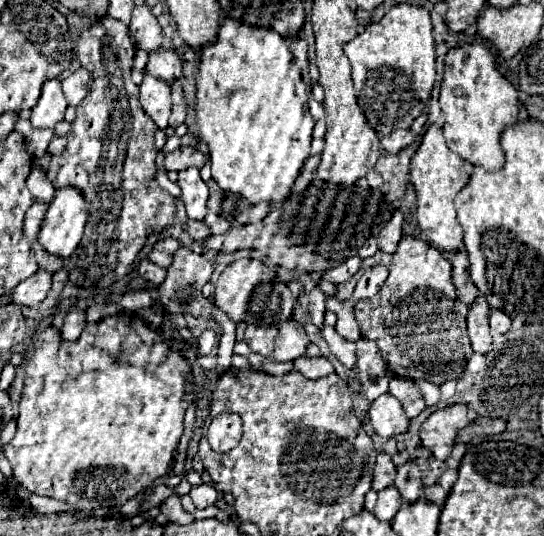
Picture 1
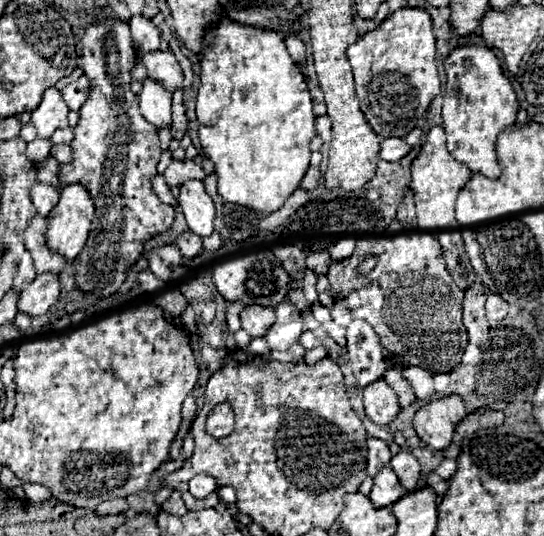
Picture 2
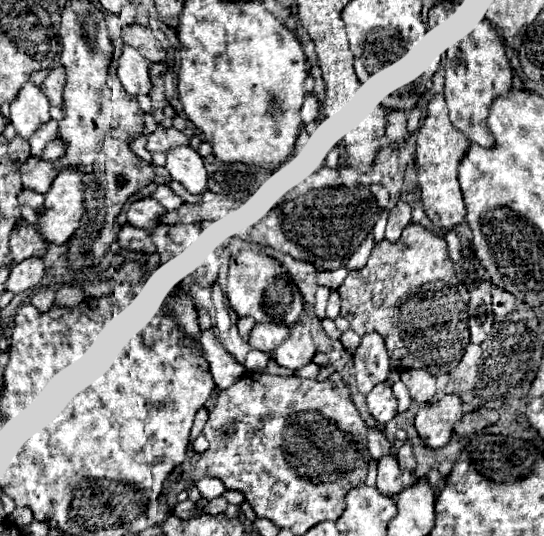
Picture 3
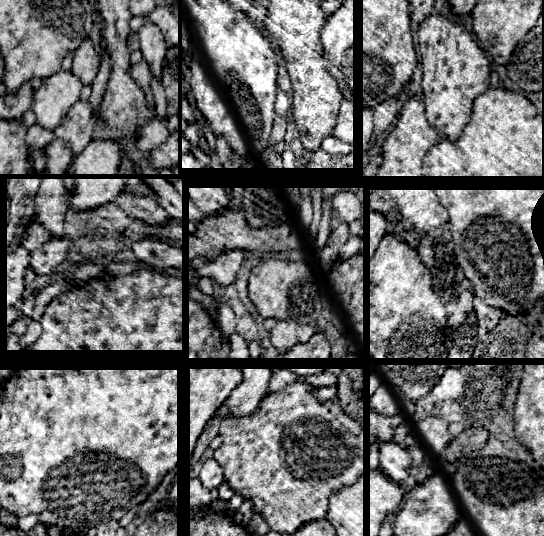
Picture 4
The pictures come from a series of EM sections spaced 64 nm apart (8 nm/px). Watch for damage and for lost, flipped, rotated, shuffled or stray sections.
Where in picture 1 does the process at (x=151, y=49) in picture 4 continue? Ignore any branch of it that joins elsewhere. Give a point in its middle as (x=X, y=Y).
(x=155, y=96)

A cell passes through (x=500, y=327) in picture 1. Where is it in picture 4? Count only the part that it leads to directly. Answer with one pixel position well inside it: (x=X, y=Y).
(x=489, y=318)

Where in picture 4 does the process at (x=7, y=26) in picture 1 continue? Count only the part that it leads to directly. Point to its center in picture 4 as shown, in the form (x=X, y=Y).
(x=40, y=15)

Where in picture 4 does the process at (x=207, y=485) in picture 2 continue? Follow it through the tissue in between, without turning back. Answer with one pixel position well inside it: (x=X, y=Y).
(x=212, y=476)

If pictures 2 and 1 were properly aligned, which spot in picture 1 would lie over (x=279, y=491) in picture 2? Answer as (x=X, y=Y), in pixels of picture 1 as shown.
(x=281, y=498)

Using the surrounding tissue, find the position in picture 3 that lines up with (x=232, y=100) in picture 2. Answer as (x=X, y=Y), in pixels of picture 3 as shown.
(x=218, y=77)

